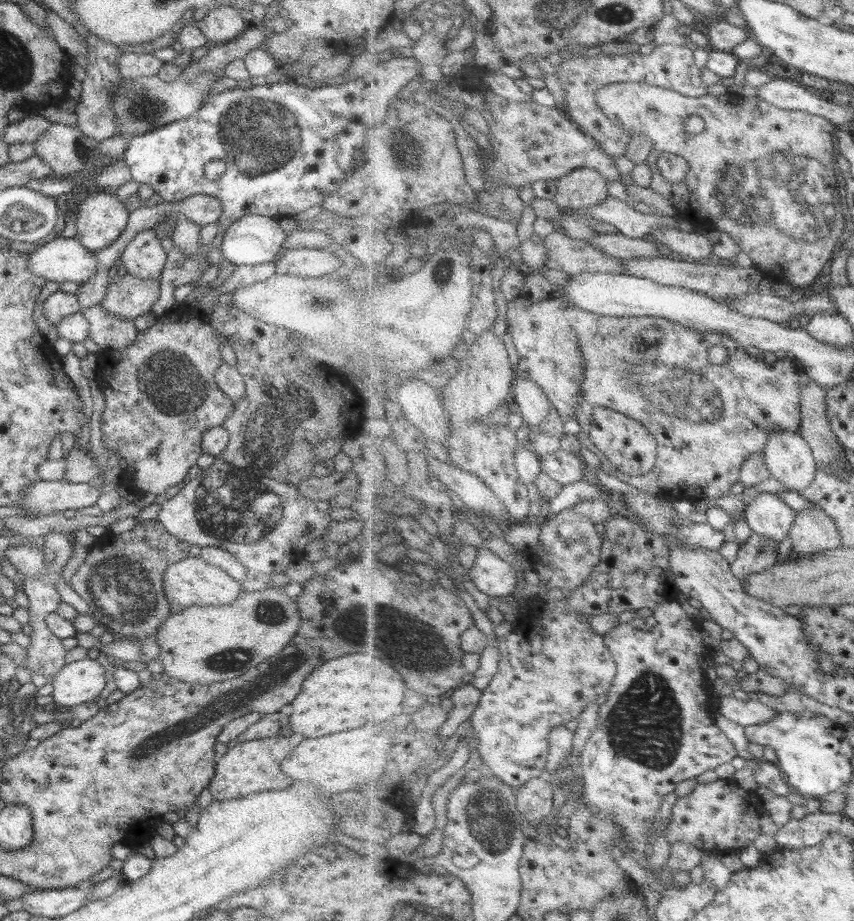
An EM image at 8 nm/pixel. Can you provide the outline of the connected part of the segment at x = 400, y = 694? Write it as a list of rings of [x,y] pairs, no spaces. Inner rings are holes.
[[[350,654],[334,658],[318,666],[306,678],[302,692],[292,702],[294,712],[290,716],[290,724],[294,732],[306,738],[320,738],[364,724],[382,724],[404,714],[402,704],[406,700],[406,690],[408,686],[404,676],[378,656],[370,658],[368,654]]]

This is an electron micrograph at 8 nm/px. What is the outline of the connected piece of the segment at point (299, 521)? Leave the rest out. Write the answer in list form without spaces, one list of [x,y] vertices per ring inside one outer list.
[[[217,457],[214,463],[196,478],[191,479],[177,495],[166,499],[156,518],[170,534],[192,546],[215,546],[230,551],[247,568],[246,578],[240,581],[240,584],[241,590],[248,592],[276,587],[271,582],[270,576],[277,573],[285,574],[285,566],[298,558],[303,546],[315,538],[320,538],[334,519],[328,502],[321,502],[316,506],[312,499],[304,498],[294,492],[290,483],[283,484],[270,478],[262,479],[251,471],[235,467],[220,457]]]

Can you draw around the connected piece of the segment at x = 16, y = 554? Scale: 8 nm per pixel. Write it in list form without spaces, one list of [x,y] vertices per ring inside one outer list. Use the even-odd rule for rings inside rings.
[[[19,544],[9,546],[4,552],[4,556],[24,574],[24,577],[34,578],[45,573],[44,555],[42,546],[34,544]]]

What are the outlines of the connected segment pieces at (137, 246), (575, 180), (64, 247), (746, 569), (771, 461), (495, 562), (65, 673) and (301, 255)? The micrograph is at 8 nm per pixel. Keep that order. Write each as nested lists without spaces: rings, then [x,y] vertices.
[[[154,229],[136,233],[128,242],[120,263],[131,275],[143,279],[158,279],[164,269],[167,254]]]
[[[584,167],[570,174],[564,176],[564,178],[557,180],[558,192],[555,196],[554,202],[560,205],[563,211],[566,209],[586,209],[592,208],[592,206],[598,204],[604,204],[608,198],[610,198],[610,192],[608,192],[608,180],[594,168]]]
[[[57,237],[55,240],[40,246],[34,252],[28,253],[27,269],[36,276],[52,282],[75,282],[84,284],[93,274],[96,274],[98,259],[96,254],[88,251],[75,238]]]
[[[753,532],[751,537],[740,545],[738,557],[732,563],[734,574],[742,580],[742,582],[745,582],[745,578],[748,575],[774,568],[776,564],[778,564],[778,560],[780,560],[780,550],[778,550],[778,548],[780,548],[780,542]]]
[[[773,431],[764,453],[770,472],[772,472],[774,478],[784,483],[788,490],[802,493],[808,490],[817,480],[819,472],[817,458],[814,449],[801,432]]]
[[[487,544],[478,548],[478,551],[470,575],[479,589],[491,597],[514,594],[518,586],[518,572],[514,565],[500,558]]]
[[[93,656],[66,664],[49,687],[56,705],[78,706],[93,701],[105,688],[106,671]]]
[[[308,248],[290,250],[286,252],[284,258],[280,255],[275,261],[278,271],[284,271],[290,276],[302,276],[302,278],[324,276],[342,266],[342,262],[334,254],[328,254],[324,250],[308,250]]]

